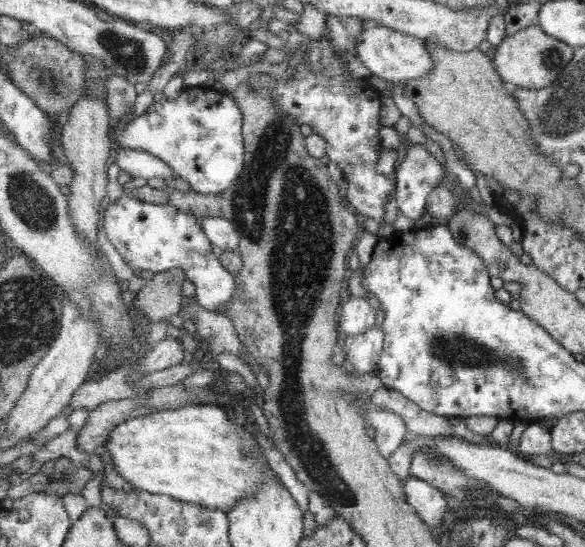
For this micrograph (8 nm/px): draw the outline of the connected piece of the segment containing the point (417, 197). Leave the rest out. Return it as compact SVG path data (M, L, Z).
M413 144L413 146L407 148L407 154L394 175L396 177L398 213L412 221L419 220L427 210L426 196L433 187L438 184L446 184L453 187L455 184L447 177L445 168L441 166L441 163L428 151L424 144Z

